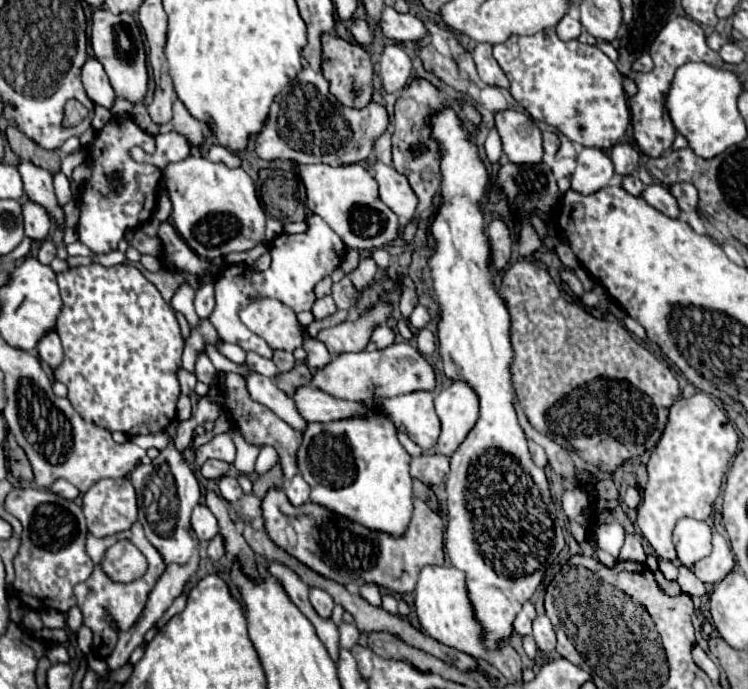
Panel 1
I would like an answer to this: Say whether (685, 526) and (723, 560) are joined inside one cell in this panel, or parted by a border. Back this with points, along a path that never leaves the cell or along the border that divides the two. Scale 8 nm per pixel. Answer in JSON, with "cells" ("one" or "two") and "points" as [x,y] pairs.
{"cells":"two","points":[[692,569],[692,567],[694,567],[694,565],[699,560],[702,560],[703,558],[709,556],[710,551],[712,551],[712,537],[715,529]]}

